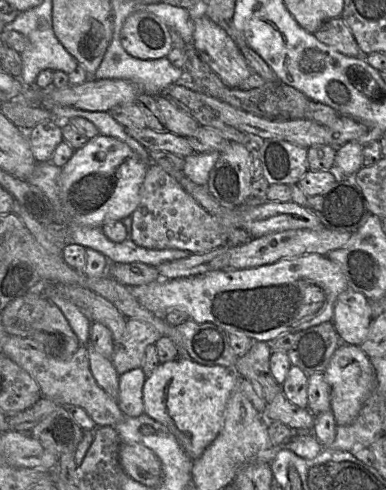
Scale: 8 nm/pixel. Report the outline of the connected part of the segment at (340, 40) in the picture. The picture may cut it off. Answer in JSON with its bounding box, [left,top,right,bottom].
[314,17,363,57]

